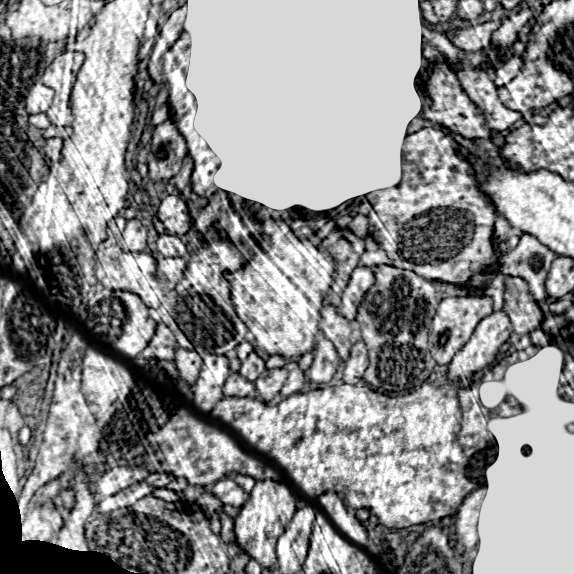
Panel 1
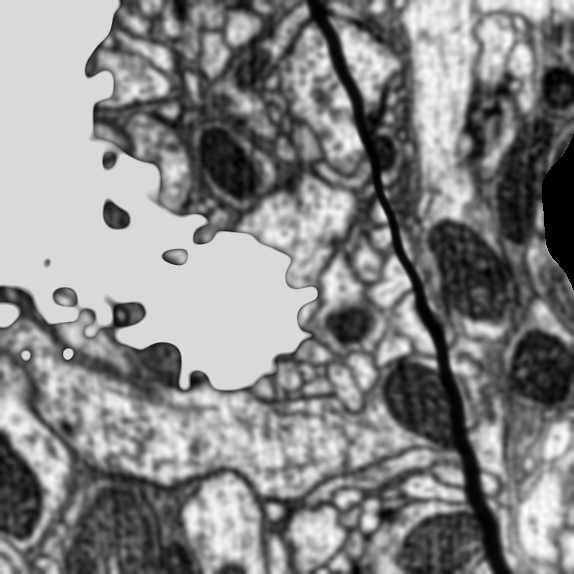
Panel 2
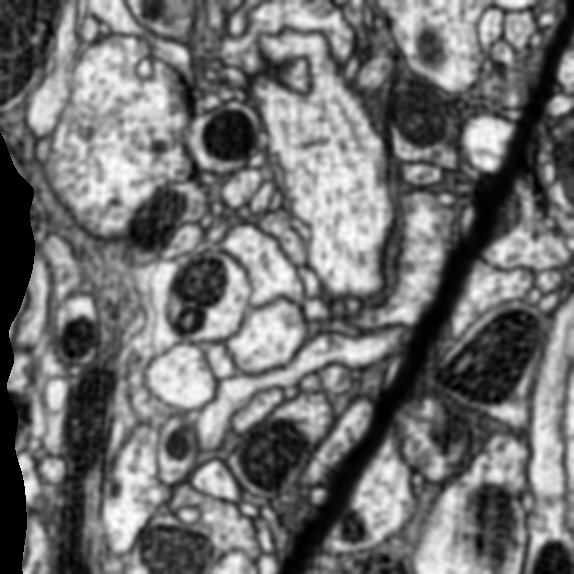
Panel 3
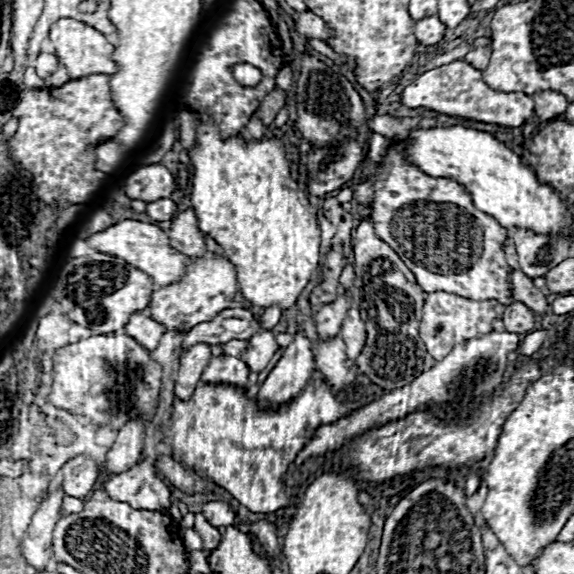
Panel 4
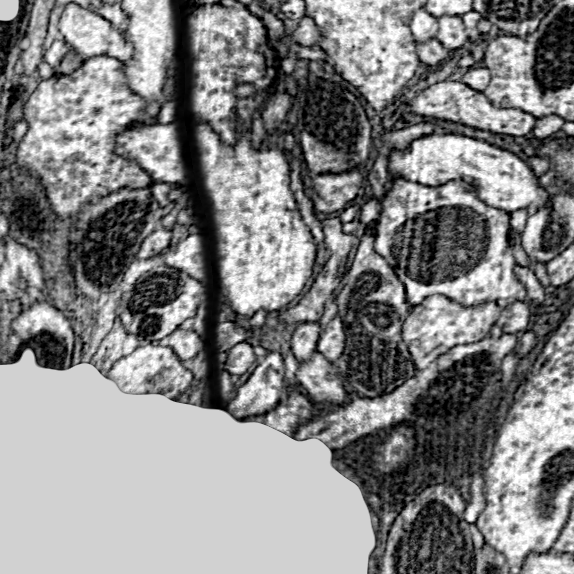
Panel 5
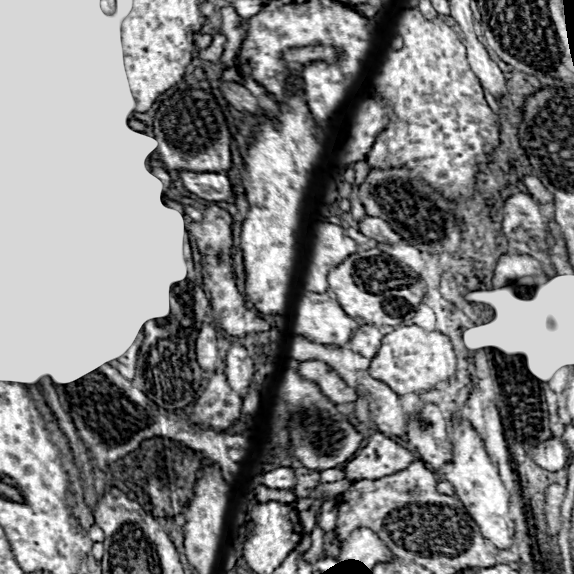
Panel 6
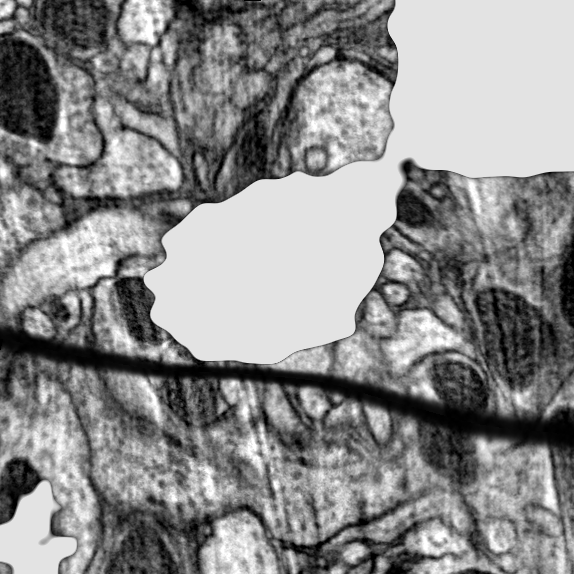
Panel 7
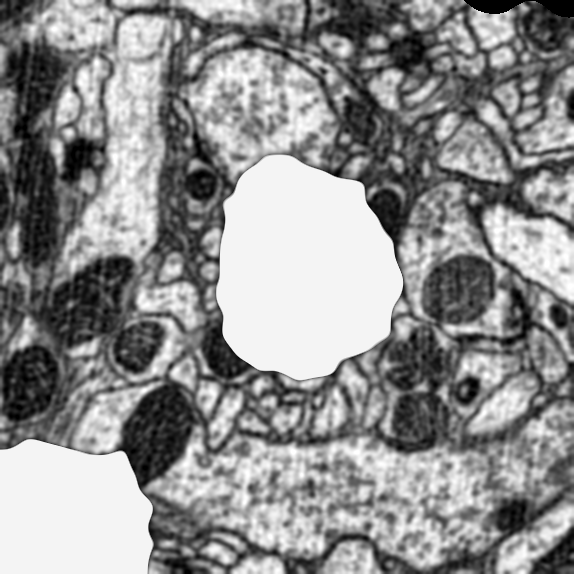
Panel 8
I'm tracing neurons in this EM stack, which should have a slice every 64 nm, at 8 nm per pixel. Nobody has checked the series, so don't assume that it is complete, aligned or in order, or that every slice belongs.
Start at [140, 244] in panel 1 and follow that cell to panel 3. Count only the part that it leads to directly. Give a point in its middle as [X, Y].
[183, 241]

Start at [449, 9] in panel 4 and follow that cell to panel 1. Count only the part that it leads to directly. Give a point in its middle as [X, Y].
[470, 8]

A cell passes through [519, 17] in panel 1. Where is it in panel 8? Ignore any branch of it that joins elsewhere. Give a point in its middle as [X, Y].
[532, 84]

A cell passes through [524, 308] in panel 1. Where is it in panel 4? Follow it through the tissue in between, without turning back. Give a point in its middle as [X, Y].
[519, 319]

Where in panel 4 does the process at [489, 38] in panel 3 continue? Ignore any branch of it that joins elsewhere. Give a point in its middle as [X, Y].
[421, 8]

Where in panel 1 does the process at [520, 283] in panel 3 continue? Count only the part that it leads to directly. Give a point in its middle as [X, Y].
[455, 321]

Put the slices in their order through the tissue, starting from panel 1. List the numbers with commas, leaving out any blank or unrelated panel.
1, 8, 2, 7, 4, 5, 6, 3

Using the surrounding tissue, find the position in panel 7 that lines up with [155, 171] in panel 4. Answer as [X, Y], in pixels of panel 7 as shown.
[398, 257]

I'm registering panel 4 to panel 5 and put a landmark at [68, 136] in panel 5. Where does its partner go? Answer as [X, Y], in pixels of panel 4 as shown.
[52, 144]

